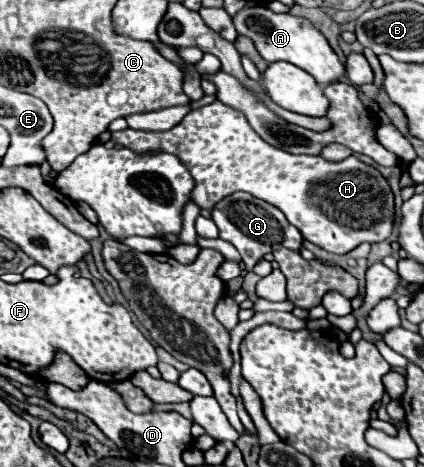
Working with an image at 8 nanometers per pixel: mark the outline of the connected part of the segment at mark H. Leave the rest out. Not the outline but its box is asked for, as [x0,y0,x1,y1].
[105,100,393,254]

